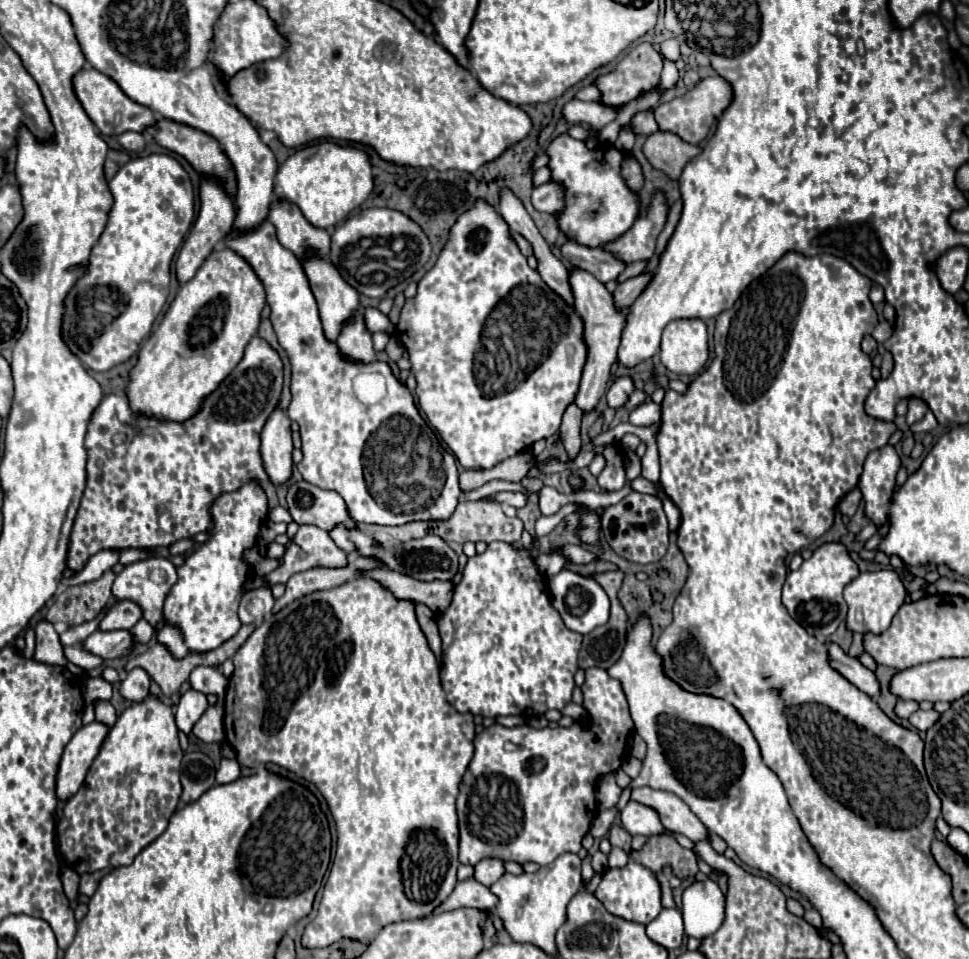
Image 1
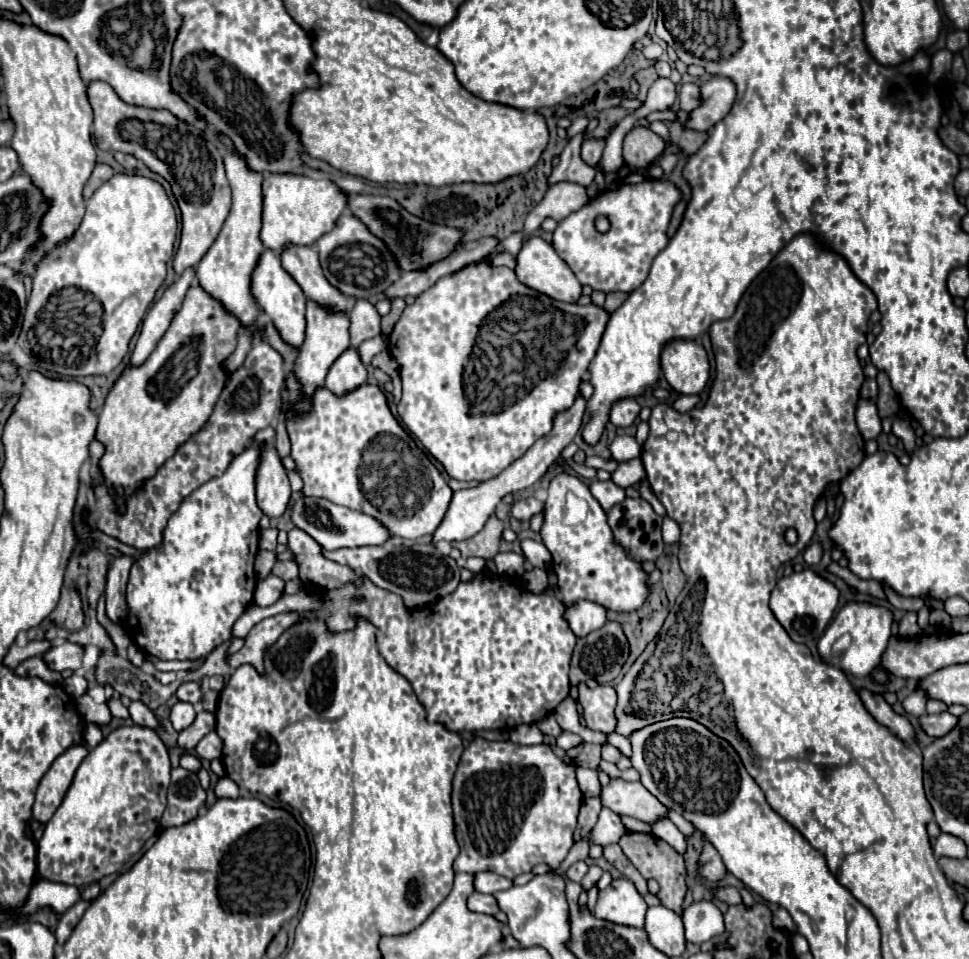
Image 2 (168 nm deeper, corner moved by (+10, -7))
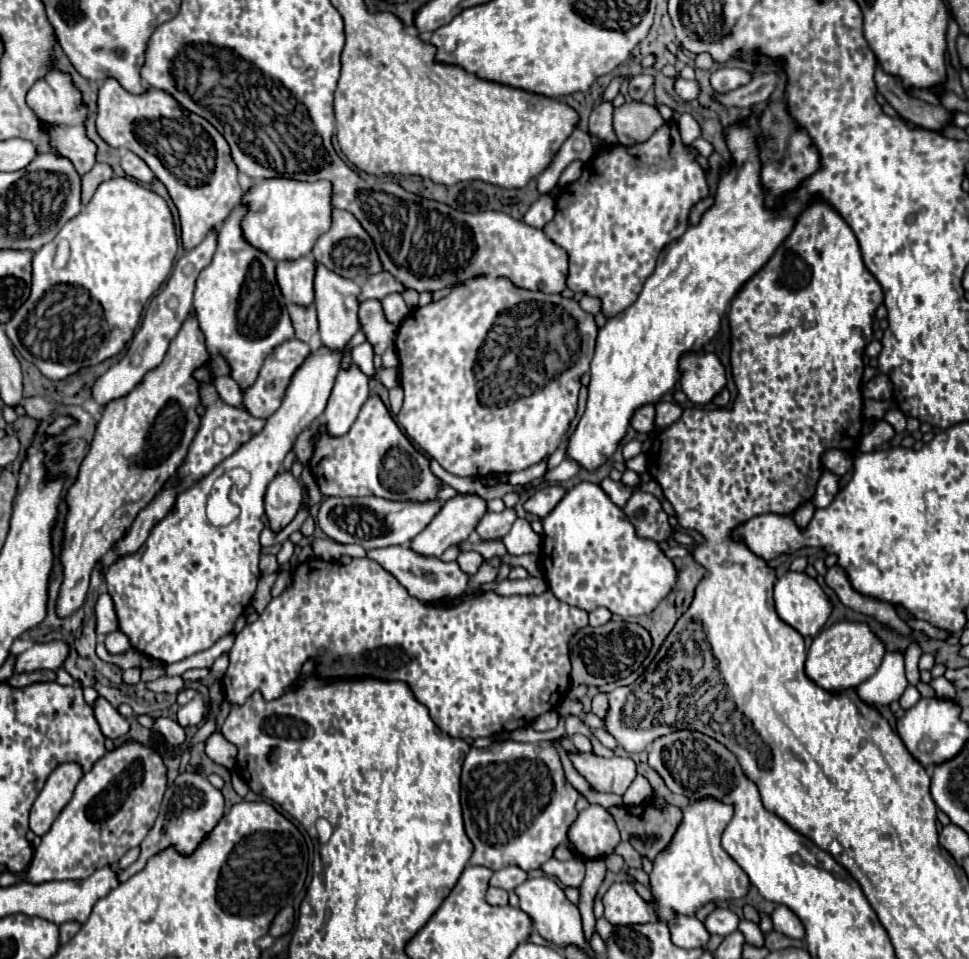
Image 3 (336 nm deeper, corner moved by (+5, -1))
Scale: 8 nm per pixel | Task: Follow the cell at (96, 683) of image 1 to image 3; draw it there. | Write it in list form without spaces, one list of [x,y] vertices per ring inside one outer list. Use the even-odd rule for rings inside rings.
[[[97,697],[97,701],[93,703],[93,711],[105,737],[117,739],[129,731],[129,721],[105,697]]]

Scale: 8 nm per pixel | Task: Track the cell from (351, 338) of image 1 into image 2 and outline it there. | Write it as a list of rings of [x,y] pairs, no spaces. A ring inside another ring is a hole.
[[[348,349],[330,367],[326,389],[330,389],[334,395],[348,395],[348,391],[356,391],[356,387],[362,387],[364,383],[366,367],[362,365],[356,349]]]

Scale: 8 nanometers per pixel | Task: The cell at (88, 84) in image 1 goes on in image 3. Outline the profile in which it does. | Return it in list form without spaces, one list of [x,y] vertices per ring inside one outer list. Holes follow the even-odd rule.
[[[105,79],[99,87],[97,105],[97,133],[101,139],[113,147],[125,147],[139,155],[167,187],[179,209],[183,247],[189,251],[197,247],[209,231],[217,231],[229,211],[243,197],[243,189],[237,181],[237,165],[231,159],[229,145],[223,135],[203,117],[189,113],[177,105],[169,93],[159,89],[133,95],[125,91],[117,79]]]

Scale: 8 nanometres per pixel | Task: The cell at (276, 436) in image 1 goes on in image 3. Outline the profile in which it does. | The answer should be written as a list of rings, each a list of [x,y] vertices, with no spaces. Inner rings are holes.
[[[281,471],[269,483],[265,493],[265,515],[273,531],[283,529],[297,513],[301,503],[301,483],[291,471]]]

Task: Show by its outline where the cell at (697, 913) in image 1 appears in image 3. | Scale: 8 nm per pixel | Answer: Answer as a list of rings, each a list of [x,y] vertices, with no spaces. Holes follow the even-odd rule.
[[[721,907],[713,909],[713,911],[705,917],[705,921],[703,921],[703,925],[705,925],[705,929],[707,929],[709,933],[721,935],[721,937],[733,933],[733,931],[737,929],[737,923],[739,923],[739,917],[737,917],[733,911],[721,909]]]

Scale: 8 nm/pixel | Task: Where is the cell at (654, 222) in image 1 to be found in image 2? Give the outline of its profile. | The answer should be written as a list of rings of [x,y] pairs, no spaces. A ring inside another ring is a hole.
[[[618,181],[616,189],[602,189],[582,209],[558,221],[558,227],[552,233],[552,245],[582,285],[590,285],[594,291],[602,293],[632,293],[648,277],[654,257],[668,245],[666,233],[670,217],[680,199],[682,191],[672,181]],[[596,213],[604,213],[610,221],[610,229],[606,233],[596,231]]]

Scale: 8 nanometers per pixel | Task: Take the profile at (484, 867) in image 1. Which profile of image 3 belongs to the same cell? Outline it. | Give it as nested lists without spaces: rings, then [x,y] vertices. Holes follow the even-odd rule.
[[[515,865],[513,867],[505,867],[505,869],[499,869],[493,873],[489,885],[493,887],[501,887],[505,891],[513,891],[517,885],[521,885],[523,881],[527,879],[527,873],[523,869],[517,869]]]

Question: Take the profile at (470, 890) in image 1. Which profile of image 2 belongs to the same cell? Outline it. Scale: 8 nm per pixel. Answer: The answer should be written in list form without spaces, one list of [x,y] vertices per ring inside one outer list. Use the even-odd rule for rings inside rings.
[[[472,893],[468,899],[468,909],[486,915],[496,915],[500,911],[494,895],[484,895],[484,893]]]

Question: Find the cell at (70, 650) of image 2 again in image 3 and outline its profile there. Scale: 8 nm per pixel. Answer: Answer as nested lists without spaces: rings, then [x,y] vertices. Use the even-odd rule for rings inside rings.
[[[49,641],[49,643],[35,643],[29,651],[17,657],[15,671],[37,671],[37,669],[61,669],[65,659],[69,657],[69,643],[65,641]]]

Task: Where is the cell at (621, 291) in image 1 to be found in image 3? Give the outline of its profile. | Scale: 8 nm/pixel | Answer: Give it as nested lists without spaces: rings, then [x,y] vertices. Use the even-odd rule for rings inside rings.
[[[479,275],[471,277],[465,283],[453,287],[453,291],[439,299],[431,301],[425,307],[419,307],[409,313],[409,317],[399,325],[395,349],[399,355],[399,371],[401,371],[401,387],[405,391],[403,407],[397,415],[399,425],[405,429],[405,435],[419,445],[429,457],[439,461],[439,465],[459,477],[487,477],[487,475],[509,475],[515,471],[523,471],[535,463],[539,463],[543,457],[551,455],[561,443],[569,429],[571,419],[577,413],[577,395],[581,389],[581,375],[589,371],[589,361],[595,351],[595,339],[597,339],[597,323],[595,317],[579,307],[575,299],[567,299],[559,293],[547,295],[543,291],[529,291],[523,287],[513,285],[507,277],[491,277],[491,275]]]

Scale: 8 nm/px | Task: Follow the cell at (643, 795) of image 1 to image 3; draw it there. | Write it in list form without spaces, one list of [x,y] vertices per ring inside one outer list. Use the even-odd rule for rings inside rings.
[[[569,755],[575,769],[589,781],[595,791],[625,795],[629,785],[635,781],[637,771],[635,763],[629,757],[613,757],[603,759],[597,755]]]

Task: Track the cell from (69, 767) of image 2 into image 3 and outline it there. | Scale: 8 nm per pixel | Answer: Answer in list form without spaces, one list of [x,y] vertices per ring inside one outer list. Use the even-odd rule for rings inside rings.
[[[73,761],[61,763],[53,769],[53,773],[45,781],[45,787],[41,789],[31,809],[29,827],[35,835],[45,835],[49,831],[55,817],[69,803],[81,775],[83,775],[83,767]]]

